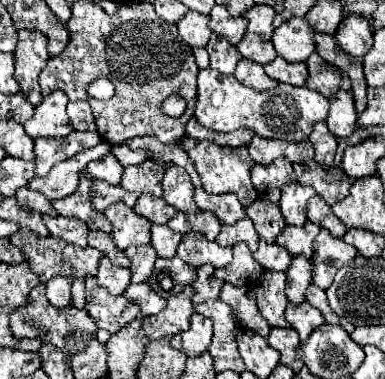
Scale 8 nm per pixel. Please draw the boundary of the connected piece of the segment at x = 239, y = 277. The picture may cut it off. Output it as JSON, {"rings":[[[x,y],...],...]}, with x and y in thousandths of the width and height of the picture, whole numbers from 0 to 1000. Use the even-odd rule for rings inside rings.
{"rings":[[[616,641],[605,652],[605,689],[579,710],[558,710],[558,731],[569,731],[584,747],[631,757],[668,741],[668,726],[678,726],[678,715],[683,715],[678,699],[657,683],[642,646]]]}

